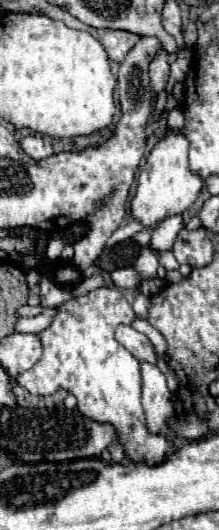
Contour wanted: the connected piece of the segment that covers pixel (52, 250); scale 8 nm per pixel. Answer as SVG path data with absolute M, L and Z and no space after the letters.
M65 238L52 239L46 248L46 255L49 259L54 260L61 256L62 250L67 244Z

